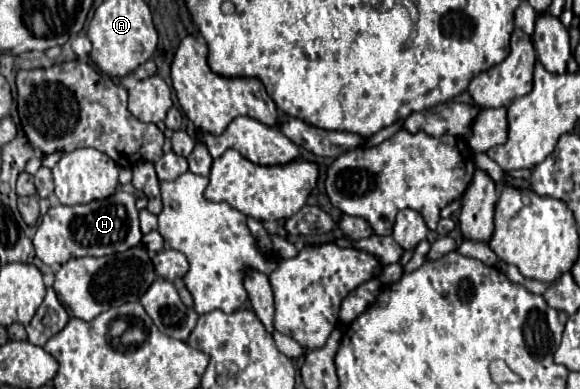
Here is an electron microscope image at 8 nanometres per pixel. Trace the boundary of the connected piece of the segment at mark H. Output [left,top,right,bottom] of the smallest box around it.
[34,189,142,267]

